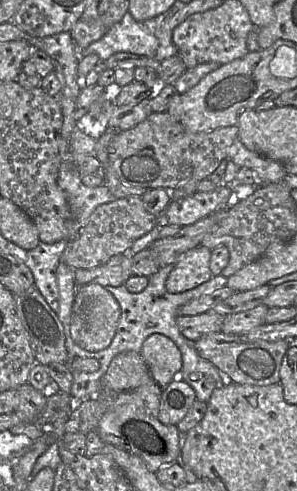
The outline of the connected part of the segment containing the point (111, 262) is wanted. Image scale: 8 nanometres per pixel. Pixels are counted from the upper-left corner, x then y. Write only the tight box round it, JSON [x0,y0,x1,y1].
[74,254,133,287]

